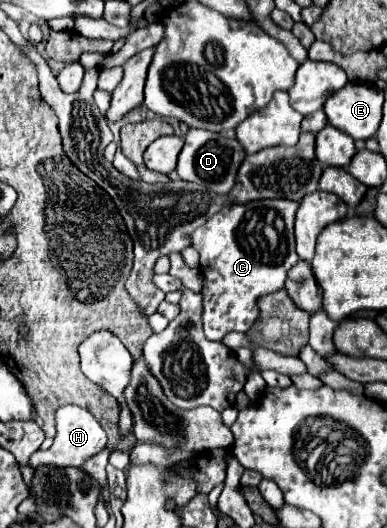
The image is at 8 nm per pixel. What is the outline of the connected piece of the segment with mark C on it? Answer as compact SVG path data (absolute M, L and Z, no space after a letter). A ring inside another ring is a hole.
M287 198L277 200L253 200L247 204L235 204L219 210L203 226L193 232L193 248L201 254L201 272L205 276L203 286L203 328L209 340L221 340L227 332L247 332L259 318L259 298L283 288L287 272L297 264L293 222L299 204Z

